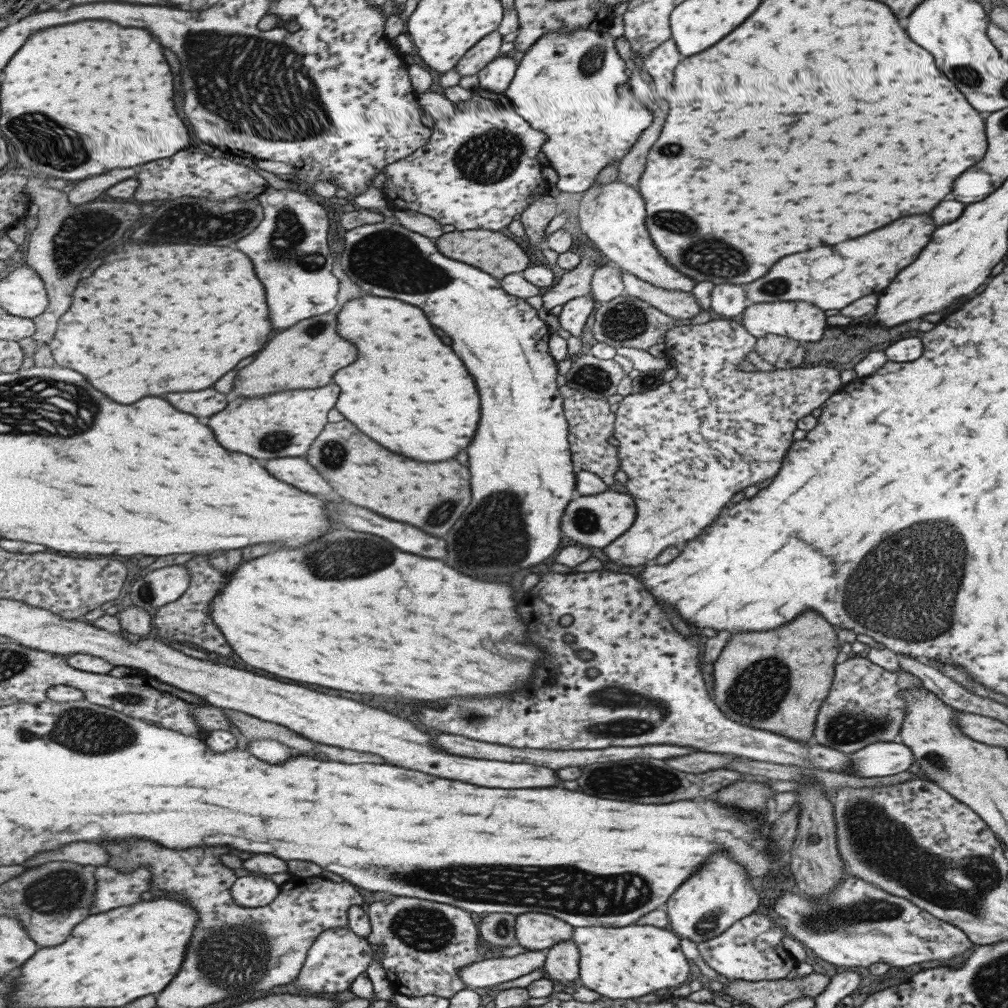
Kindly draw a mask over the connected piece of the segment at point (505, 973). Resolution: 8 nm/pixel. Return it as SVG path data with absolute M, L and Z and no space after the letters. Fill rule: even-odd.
M550 948L539 951L527 950L513 958L482 959L461 969L461 980L469 989L494 987L510 980L517 980L520 976L529 975L535 969L543 969L549 951Z

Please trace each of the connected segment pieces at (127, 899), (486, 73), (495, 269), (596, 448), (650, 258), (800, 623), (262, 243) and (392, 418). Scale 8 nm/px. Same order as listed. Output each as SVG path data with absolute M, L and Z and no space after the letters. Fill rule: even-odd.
M103 865L96 870L96 893L93 914L107 912L119 906L137 904L143 896L143 892L151 890L151 872L141 870L131 871L131 874L121 874L120 870Z
M502 55L479 72L479 86L494 93L505 94L515 78L517 69L517 62L513 58Z
M457 230L441 236L437 240L437 246L441 248L441 252L445 252L445 256L453 256L455 260L465 260L467 264L477 264L477 268L487 268L487 272L491 272L500 280L507 275L523 273L531 266L531 258L515 240L492 230L469 230L469 232Z
M568 384L560 387L564 397L564 411L570 428L570 448L576 472L588 470L597 474L607 485L615 484L615 472L622 470L618 447L609 444L609 438L616 431L616 412L611 412L611 404L606 398L589 398Z
M617 180L609 184L596 184L583 193L579 212L580 228L588 239L622 270L641 277L657 288L690 292L696 282L681 271L671 268L667 259L660 255L649 232L648 209L644 196L637 186Z
M813 610L801 612L795 620L775 630L733 634L713 662L713 694L716 696L717 708L723 708L725 716L739 724L779 733L800 743L811 742L817 709L827 696L834 677L835 663L841 658L840 645L833 628ZM781 678L787 678L787 686L781 686Z
M269 187L257 199L264 208L264 219L257 227L257 232L237 242L237 248L241 248L253 260L253 264L257 264L257 276L261 276L261 282L267 288L269 316L273 328L287 330L311 316L321 316L337 308L337 298L340 294L339 278L331 272L335 258L329 248L329 230L331 230L329 212L321 204L313 202L309 196L301 194L301 190L295 192L291 188L277 190Z
M381 296L357 298L347 302L339 312L339 334L361 352L359 360L337 372L335 380L335 384L341 386L337 408L347 420L357 424L357 428L367 436L373 436L379 444L385 444L385 448L421 462L449 460L471 444L481 420L477 384L455 350L435 336L435 330L421 308Z

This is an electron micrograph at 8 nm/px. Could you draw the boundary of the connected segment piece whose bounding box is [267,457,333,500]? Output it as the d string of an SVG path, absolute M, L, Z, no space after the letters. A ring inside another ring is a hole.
M291 457L291 458L276 458L267 462L267 470L283 480L283 482L289 482L297 488L301 488L303 492L309 492L309 494L319 494L323 498L333 498L333 488L331 484L321 476L321 473L313 466L309 464L306 457Z

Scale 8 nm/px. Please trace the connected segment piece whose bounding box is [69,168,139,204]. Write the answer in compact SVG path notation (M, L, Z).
M119 168L113 172L107 172L105 176L95 176L95 178L87 178L78 181L75 187L69 191L70 201L73 204L85 204L97 200L101 194L106 194L109 188L127 180L127 178L135 178L137 176L137 168Z

